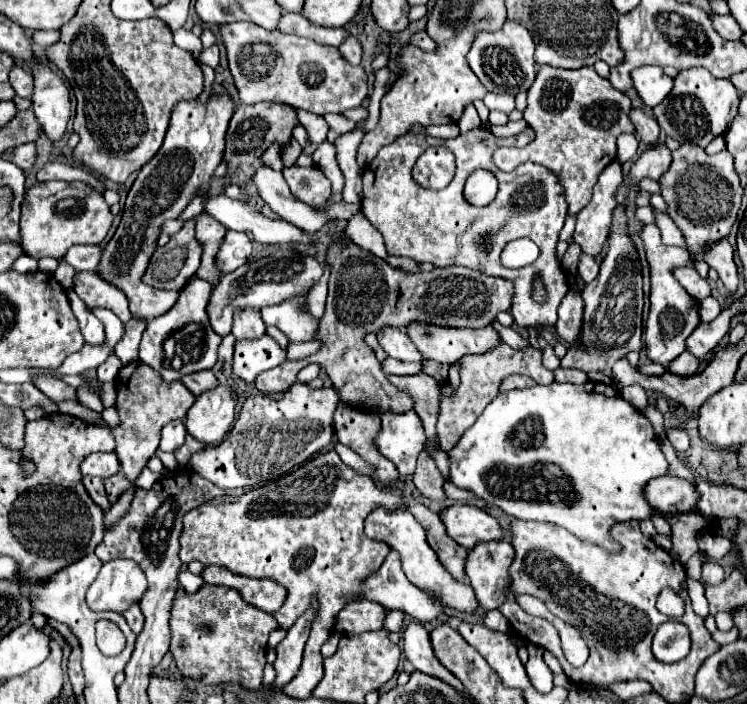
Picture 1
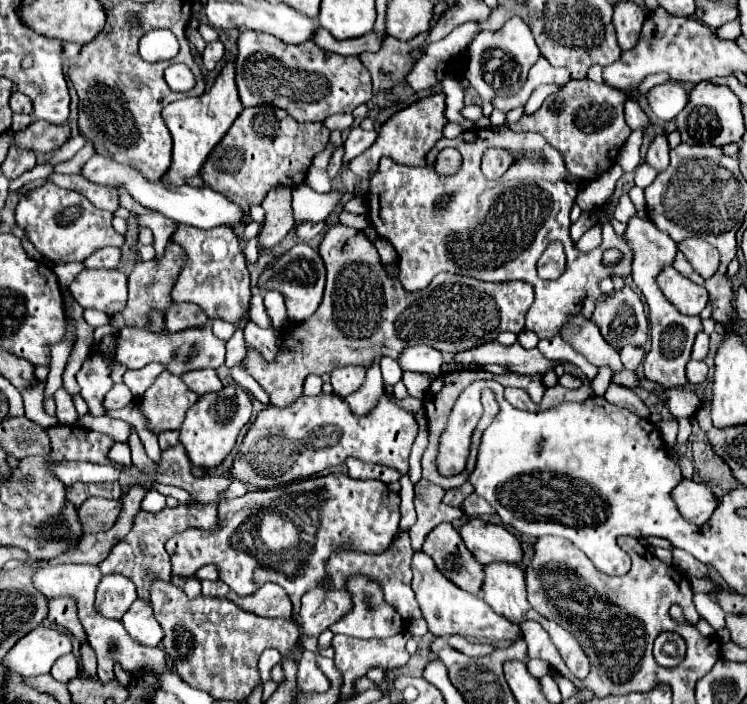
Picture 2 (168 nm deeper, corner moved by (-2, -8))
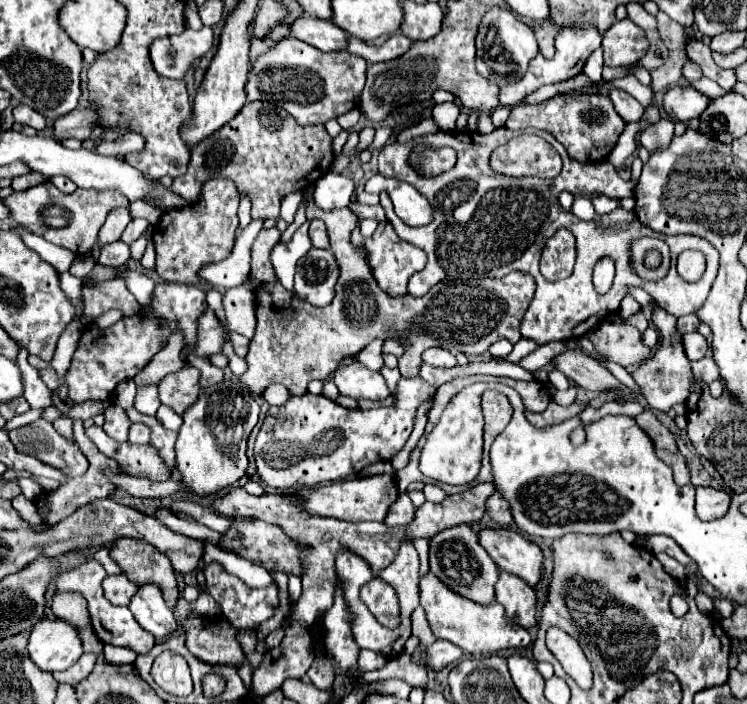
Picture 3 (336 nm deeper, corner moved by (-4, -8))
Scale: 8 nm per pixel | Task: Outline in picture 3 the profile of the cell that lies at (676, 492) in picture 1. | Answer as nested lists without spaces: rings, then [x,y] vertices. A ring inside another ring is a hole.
[[[696,488],[696,514],[700,520],[718,520],[726,516],[730,494],[716,488]]]

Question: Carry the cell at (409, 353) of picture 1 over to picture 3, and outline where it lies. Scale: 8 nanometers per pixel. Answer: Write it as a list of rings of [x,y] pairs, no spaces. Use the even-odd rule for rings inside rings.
[[[430,348],[422,354],[422,360],[430,366],[440,366],[440,368],[454,368],[456,366],[454,354],[450,354],[450,350],[446,350],[446,348]]]

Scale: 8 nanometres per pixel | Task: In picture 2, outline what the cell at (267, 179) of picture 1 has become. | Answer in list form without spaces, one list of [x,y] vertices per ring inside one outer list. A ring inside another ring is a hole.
[[[300,222],[300,224],[296,226],[296,234],[298,234],[300,240],[310,242],[310,240],[314,240],[324,228],[326,228],[326,222]]]

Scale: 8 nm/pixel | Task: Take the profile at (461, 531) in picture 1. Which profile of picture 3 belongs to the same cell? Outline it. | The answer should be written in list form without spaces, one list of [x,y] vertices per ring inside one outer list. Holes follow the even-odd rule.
[[[508,528],[482,530],[480,544],[486,548],[500,570],[516,574],[536,588],[544,570],[544,554],[538,544]]]

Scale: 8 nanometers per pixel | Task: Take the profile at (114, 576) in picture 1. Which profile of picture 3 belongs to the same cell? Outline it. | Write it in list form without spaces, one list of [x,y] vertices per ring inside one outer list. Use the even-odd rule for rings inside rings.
[[[116,574],[116,576],[106,576],[102,582],[104,588],[104,596],[116,604],[116,606],[128,606],[132,596],[136,594],[136,584],[130,582],[124,574]]]

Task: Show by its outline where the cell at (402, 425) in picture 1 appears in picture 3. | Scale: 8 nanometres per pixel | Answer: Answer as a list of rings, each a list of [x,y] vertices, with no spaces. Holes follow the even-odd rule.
[[[402,376],[402,380],[396,386],[396,396],[394,396],[396,404],[378,408],[378,410],[348,410],[348,408],[342,408],[340,404],[328,400],[322,394],[314,396],[310,392],[306,392],[302,396],[292,396],[282,406],[270,406],[270,410],[266,412],[262,430],[258,432],[256,448],[254,448],[258,474],[266,486],[276,488],[276,490],[294,490],[298,486],[314,488],[318,484],[336,482],[336,480],[344,480],[352,474],[358,474],[362,468],[366,468],[368,464],[372,464],[376,460],[390,460],[404,448],[406,440],[410,438],[412,426],[414,426],[416,408],[430,394],[434,394],[434,388],[426,380],[422,380],[418,376],[416,378]]]

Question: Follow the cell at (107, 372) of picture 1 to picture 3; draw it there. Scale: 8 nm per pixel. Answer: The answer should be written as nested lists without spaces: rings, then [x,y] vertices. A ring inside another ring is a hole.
[[[132,380],[120,384],[120,388],[116,388],[116,404],[122,408],[130,408],[134,406],[134,396],[136,396],[136,386]]]

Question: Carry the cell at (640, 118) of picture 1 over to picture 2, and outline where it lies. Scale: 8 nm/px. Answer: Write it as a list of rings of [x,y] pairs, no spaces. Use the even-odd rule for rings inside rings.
[[[626,100],[624,104],[624,114],[626,114],[626,124],[632,130],[642,130],[646,132],[650,126],[650,118],[646,116],[646,112],[634,102],[634,100]]]

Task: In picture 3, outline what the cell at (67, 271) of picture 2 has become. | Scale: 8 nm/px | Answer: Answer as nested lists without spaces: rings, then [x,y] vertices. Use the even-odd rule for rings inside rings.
[[[84,254],[84,256],[76,256],[76,260],[72,262],[72,266],[70,266],[68,272],[70,272],[72,276],[76,276],[76,278],[86,278],[92,268],[94,268],[92,256],[90,256],[90,254]]]

